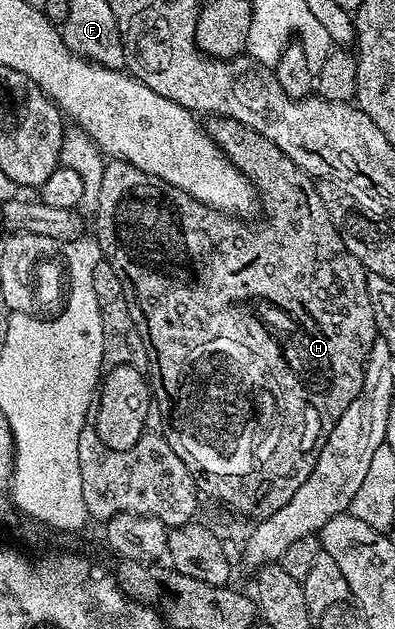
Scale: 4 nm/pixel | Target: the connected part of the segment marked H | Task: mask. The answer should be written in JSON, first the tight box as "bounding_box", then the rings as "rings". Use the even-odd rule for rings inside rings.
{"bounding_box":[92,116,379,522],"rings":[[[214,116],[211,121],[211,124],[208,124],[210,136],[221,146],[222,153],[250,179],[255,193],[260,197],[260,208],[262,204],[267,218],[274,220],[274,224],[266,220],[253,228],[252,225],[242,221],[245,219],[235,218],[217,208],[210,208],[189,196],[184,190],[132,166],[126,160],[111,159],[102,169],[100,194],[96,205],[98,213],[94,216],[92,232],[103,257],[118,271],[118,276],[122,280],[128,302],[128,314],[132,314],[132,322],[140,338],[146,343],[150,383],[162,380],[162,376],[174,376],[174,380],[166,380],[166,384],[162,384],[162,392],[154,392],[153,403],[156,405],[158,417],[162,419],[169,439],[183,451],[189,461],[193,461],[196,470],[233,477],[248,474],[251,469],[258,467],[270,456],[272,448],[278,448],[278,440],[274,440],[275,432],[278,432],[278,424],[282,424],[282,440],[286,438],[286,446],[284,446],[286,450],[282,448],[282,452],[276,452],[276,456],[271,456],[274,459],[272,472],[276,474],[276,484],[272,486],[272,492],[261,493],[260,502],[245,504],[240,510],[242,516],[251,516],[251,521],[257,522],[263,520],[265,516],[276,514],[276,510],[280,510],[280,506],[284,506],[284,502],[288,502],[288,498],[292,498],[292,494],[296,494],[296,490],[304,486],[308,474],[312,474],[316,458],[312,454],[312,448],[306,448],[306,454],[302,456],[302,444],[319,444],[321,448],[324,446],[328,434],[332,434],[332,426],[336,426],[340,414],[348,410],[348,402],[352,402],[352,398],[360,394],[360,386],[364,382],[366,373],[366,360],[379,335],[376,320],[373,318],[371,299],[368,298],[366,268],[358,261],[356,254],[352,254],[348,246],[344,246],[324,206],[315,177],[310,176],[300,166],[296,166],[296,162],[292,162],[292,158],[288,158],[288,154],[284,154],[280,146],[264,138],[264,134],[244,126],[240,121],[227,116]],[[258,404],[262,404],[262,408],[270,408],[270,404],[282,404],[282,420],[258,420],[258,412],[250,412],[250,408],[258,408]]]}

